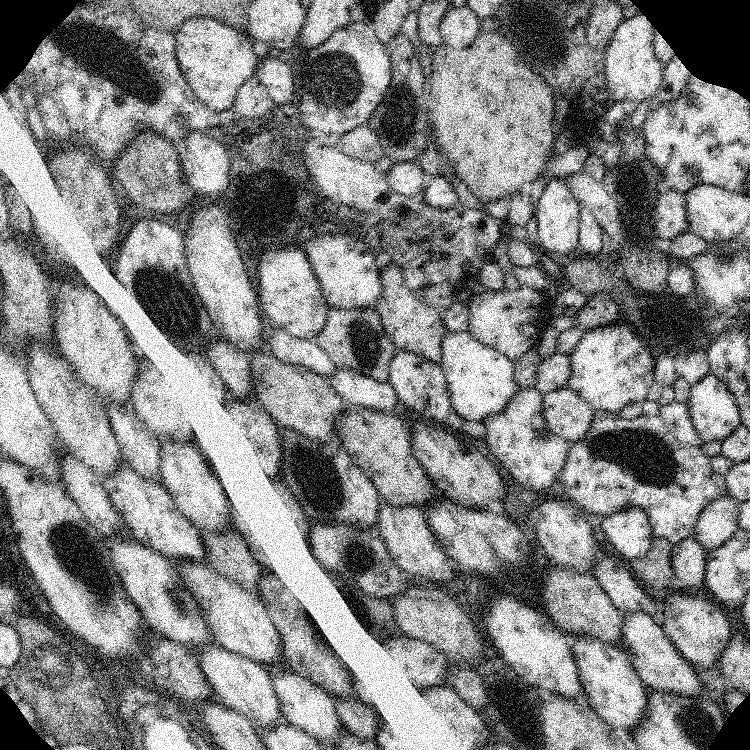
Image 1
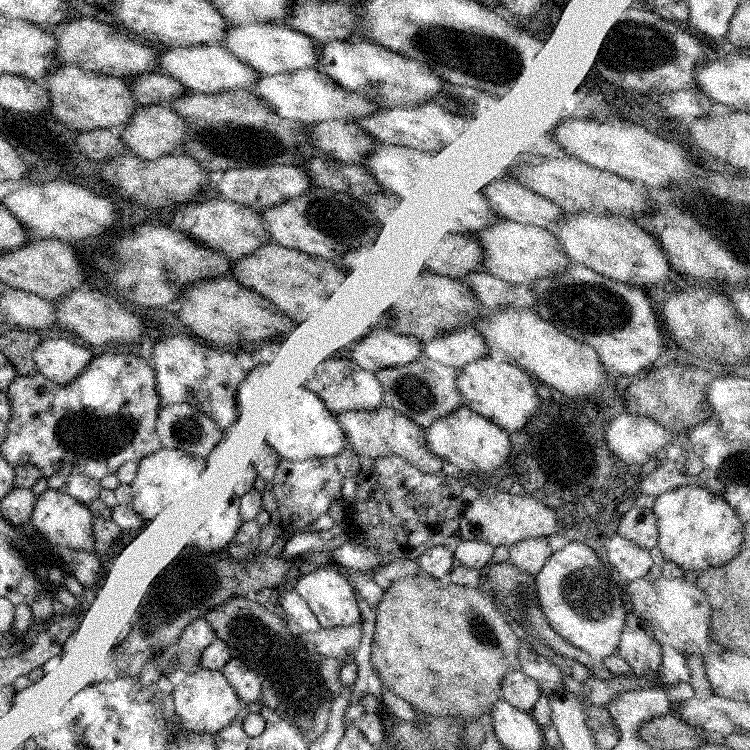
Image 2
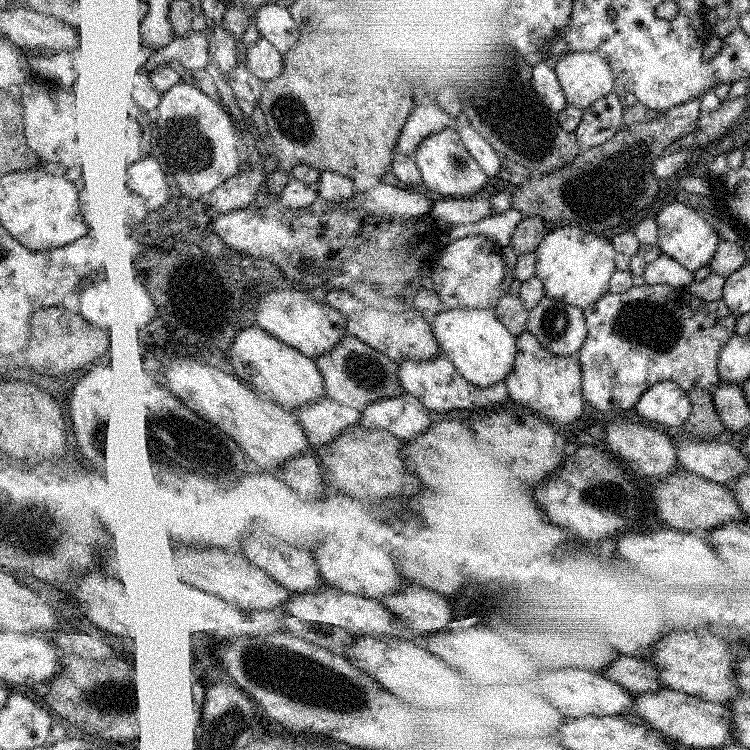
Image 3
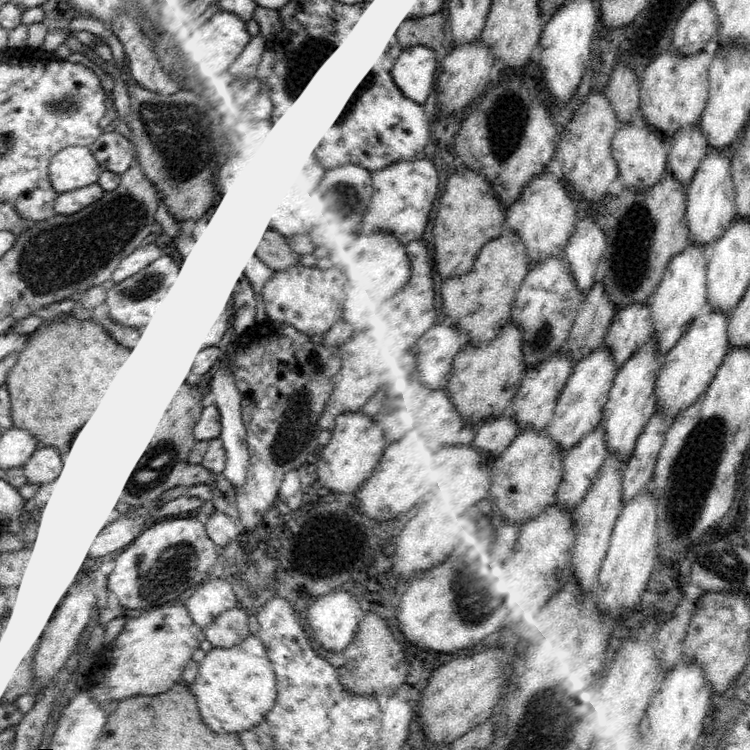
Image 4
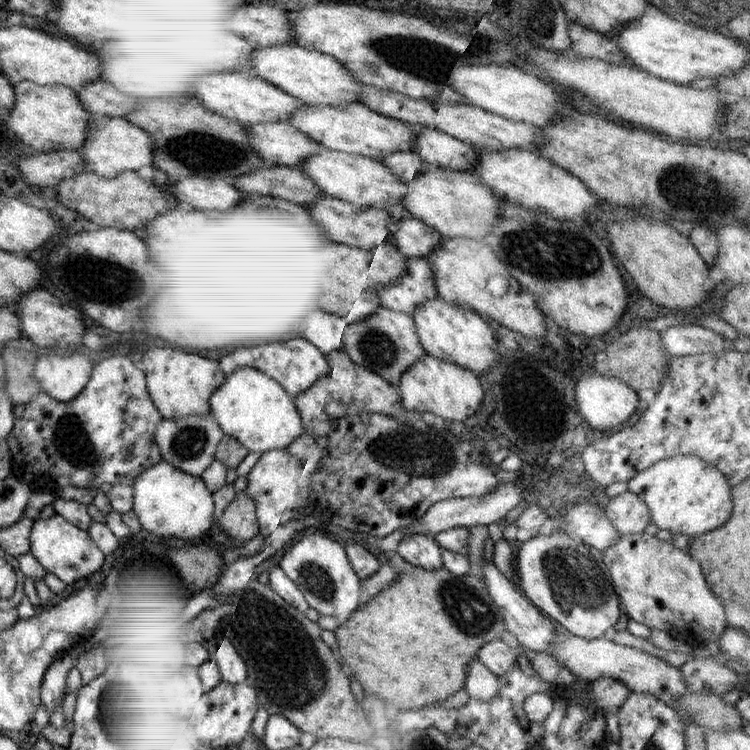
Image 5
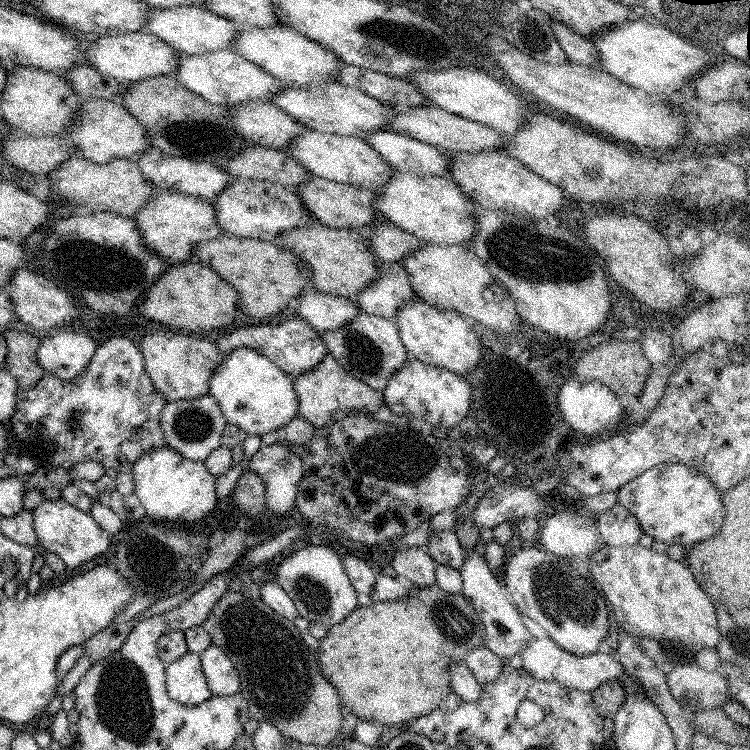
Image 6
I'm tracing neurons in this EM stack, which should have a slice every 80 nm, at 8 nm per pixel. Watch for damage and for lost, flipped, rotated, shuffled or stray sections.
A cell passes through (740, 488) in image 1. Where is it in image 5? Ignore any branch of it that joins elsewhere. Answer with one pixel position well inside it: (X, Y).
(4, 502)

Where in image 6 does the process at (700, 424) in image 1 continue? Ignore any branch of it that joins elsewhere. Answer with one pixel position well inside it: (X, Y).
(74, 536)

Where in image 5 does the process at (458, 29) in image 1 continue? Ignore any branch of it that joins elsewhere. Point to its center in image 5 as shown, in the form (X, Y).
(497, 657)

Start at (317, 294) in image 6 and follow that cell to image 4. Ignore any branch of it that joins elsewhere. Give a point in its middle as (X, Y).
(438, 347)

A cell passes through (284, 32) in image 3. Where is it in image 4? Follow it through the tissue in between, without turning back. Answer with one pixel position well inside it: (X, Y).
(12, 450)

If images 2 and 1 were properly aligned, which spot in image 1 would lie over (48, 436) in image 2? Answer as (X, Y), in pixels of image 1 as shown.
(681, 484)

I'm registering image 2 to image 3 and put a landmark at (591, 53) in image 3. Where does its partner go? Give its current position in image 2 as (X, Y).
(201, 723)

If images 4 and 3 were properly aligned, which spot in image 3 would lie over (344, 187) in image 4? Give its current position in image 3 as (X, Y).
(568, 330)

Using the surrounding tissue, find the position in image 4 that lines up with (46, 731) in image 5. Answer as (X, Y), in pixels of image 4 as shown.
(55, 30)

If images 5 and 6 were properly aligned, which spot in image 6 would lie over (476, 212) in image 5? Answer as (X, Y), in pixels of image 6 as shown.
(470, 224)

